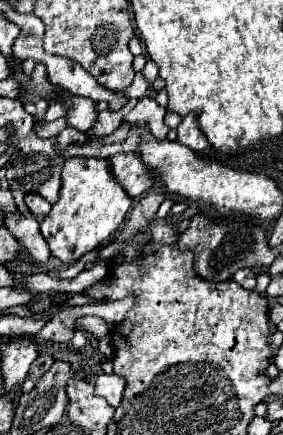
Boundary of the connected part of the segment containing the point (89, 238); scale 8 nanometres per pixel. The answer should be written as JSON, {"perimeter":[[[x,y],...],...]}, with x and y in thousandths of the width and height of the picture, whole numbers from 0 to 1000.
{"perimeter":[[[237,366],[223,379],[223,444],[180,490],[145,508],[145,536],[201,595],[258,605],[385,554],[428,513],[442,513],[456,476],[463,453],[392,407],[378,366]]]}

